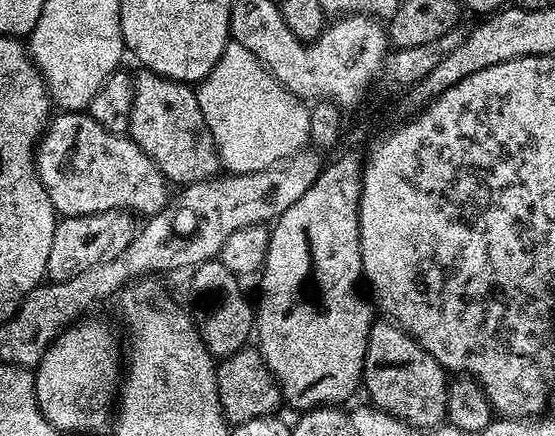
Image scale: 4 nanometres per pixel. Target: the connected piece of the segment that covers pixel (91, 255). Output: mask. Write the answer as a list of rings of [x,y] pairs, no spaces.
[[[108,210],[95,212],[87,216],[61,218],[55,228],[55,240],[51,240],[51,256],[47,256],[45,269],[48,281],[62,282],[75,276],[79,272],[87,272],[87,268],[95,268],[95,264],[103,264],[115,260],[127,244],[131,244],[133,235],[139,226],[134,215],[127,210]]]

